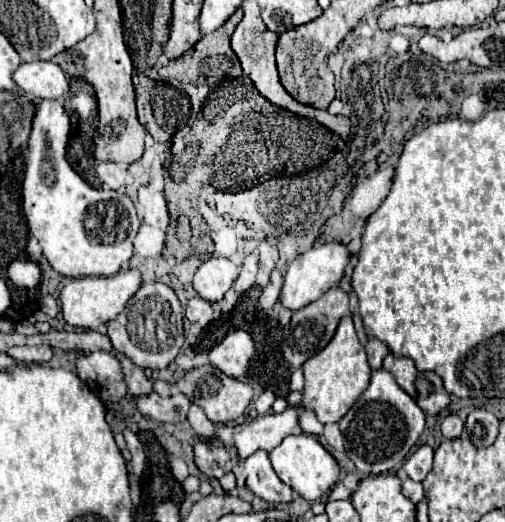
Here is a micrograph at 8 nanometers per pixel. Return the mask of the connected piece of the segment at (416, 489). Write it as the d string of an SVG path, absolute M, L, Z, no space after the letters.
M404 479L404 481L402 481L402 493L404 493L410 501L414 501L414 503L418 503L418 501L424 497L422 483L416 483L416 481L412 481L412 479Z

